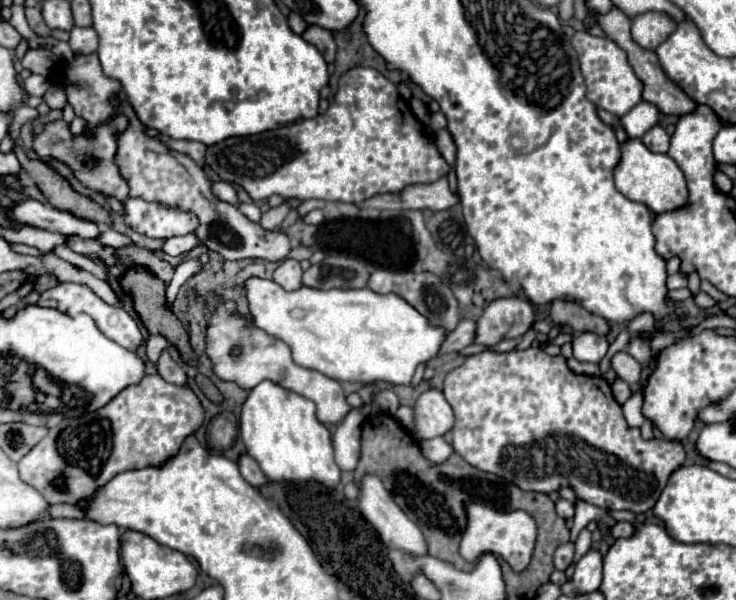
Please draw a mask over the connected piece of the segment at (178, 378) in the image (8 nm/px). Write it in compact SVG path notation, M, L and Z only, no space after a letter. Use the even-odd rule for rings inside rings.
M164 349L160 359L158 359L158 373L168 381L168 383L174 383L174 385L180 385L180 387L186 387L188 385L188 377L184 373L184 369L170 357L170 353Z

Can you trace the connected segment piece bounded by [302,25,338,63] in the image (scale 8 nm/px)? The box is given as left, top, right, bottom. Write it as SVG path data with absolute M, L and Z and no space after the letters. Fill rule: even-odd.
M312 25L312 27L308 27L308 29L302 33L302 37L304 37L308 43L312 43L312 45L322 53L322 57L324 57L328 63L334 63L338 47L336 47L336 41L334 41L334 37L332 37L332 33L330 33L328 29L322 29L322 27Z

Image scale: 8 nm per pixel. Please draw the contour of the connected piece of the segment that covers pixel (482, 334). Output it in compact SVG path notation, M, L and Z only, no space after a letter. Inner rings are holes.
M520 297L496 299L492 301L480 319L476 321L478 333L474 335L474 343L492 347L502 339L522 337L534 323L534 309L530 301Z

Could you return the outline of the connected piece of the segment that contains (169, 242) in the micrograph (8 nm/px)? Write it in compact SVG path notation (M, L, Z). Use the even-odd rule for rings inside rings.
M190 233L190 235L182 235L182 237L170 237L166 239L164 243L164 251L168 255L180 255L180 253L186 253L190 251L192 247L196 247L200 241Z

